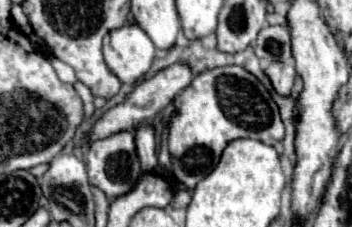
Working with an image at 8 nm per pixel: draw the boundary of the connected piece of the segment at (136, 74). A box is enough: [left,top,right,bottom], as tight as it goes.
[104,24,156,84]

